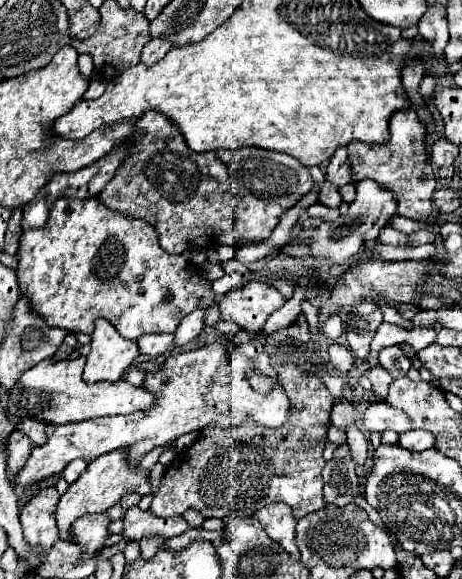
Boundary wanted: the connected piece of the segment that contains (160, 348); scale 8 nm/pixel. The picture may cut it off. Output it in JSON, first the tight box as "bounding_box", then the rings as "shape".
{"bounding_box":[137,333,175,357],"shape":[[[163,333],[161,335],[141,335],[137,343],[139,343],[139,353],[159,357],[175,347],[175,335],[163,335]]]}

